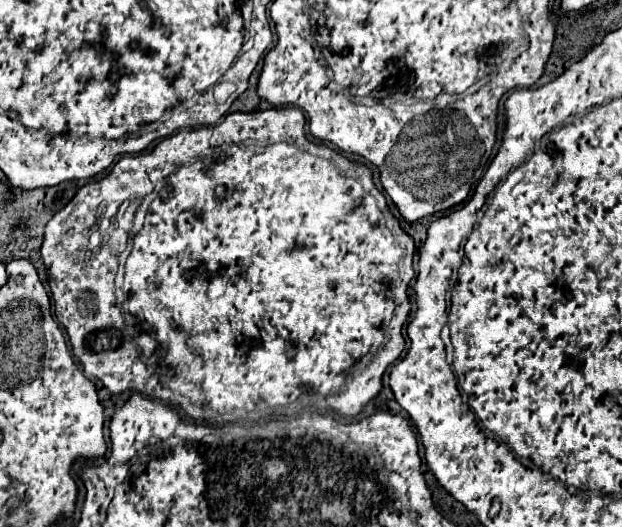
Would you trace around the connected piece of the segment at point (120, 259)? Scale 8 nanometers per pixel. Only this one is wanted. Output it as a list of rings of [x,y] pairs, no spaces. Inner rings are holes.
[[[291,106],[291,108],[267,108],[267,110],[255,110],[255,112],[249,112],[249,113],[244,113],[244,112],[235,112],[235,113],[231,113],[231,114],[228,114],[228,115],[227,115],[227,116],[225,116],[225,120],[223,120],[223,122],[221,122],[221,124],[219,124],[219,126],[215,126],[215,127],[210,127],[210,128],[199,128],[199,130],[181,130],[181,132],[177,132],[177,134],[175,134],[175,136],[169,136],[169,138],[167,138],[167,140],[163,140],[163,142],[165,142],[165,144],[157,144],[157,146],[155,146],[155,148],[153,148],[153,150],[149,150],[149,152],[145,152],[145,154],[135,154],[135,155],[129,155],[129,154],[128,154],[128,155],[124,155],[124,156],[121,156],[121,158],[119,158],[119,162],[117,162],[117,163],[116,163],[116,164],[115,164],[115,165],[114,165],[114,166],[113,166],[113,170],[111,170],[111,172],[109,172],[109,174],[108,174],[108,175],[107,175],[107,176],[105,176],[105,178],[101,178],[101,180],[91,180],[91,182],[87,182],[87,184],[85,184],[85,186],[83,186],[83,188],[79,188],[79,190],[77,190],[77,194],[75,194],[75,196],[73,196],[73,198],[71,198],[71,200],[69,200],[69,202],[67,202],[67,204],[65,204],[65,208],[61,208],[61,210],[59,210],[59,212],[57,212],[57,214],[55,214],[55,216],[53,216],[53,218],[51,218],[51,220],[49,220],[49,222],[47,222],[47,226],[45,226],[45,236],[43,236],[43,246],[41,246],[41,256],[43,256],[43,262],[45,262],[45,266],[47,266],[47,274],[49,274],[49,280],[47,280],[47,282],[49,282],[49,288],[51,288],[51,296],[53,296],[53,302],[55,302],[55,316],[57,316],[57,320],[59,320],[59,322],[61,322],[61,324],[63,324],[63,326],[65,326],[65,330],[67,330],[67,336],[69,336],[69,342],[71,342],[71,348],[73,348],[73,354],[75,354],[75,356],[77,356],[77,360],[79,360],[79,362],[81,362],[81,366],[83,366],[83,372],[85,372],[85,376],[95,376],[95,378],[99,378],[99,380],[101,380],[101,382],[103,382],[103,384],[105,384],[105,388],[107,388],[107,390],[109,390],[109,392],[111,392],[111,394],[123,394],[123,392],[139,392],[139,394],[143,394],[143,396],[147,396],[147,398],[151,398],[151,400],[161,400],[161,402],[165,402],[165,404],[171,404],[171,406],[179,406],[179,408],[181,408],[181,410],[183,410],[183,414],[185,414],[185,416],[187,416],[187,418],[191,418],[191,420],[199,420],[199,422],[205,422],[205,424],[225,424],[225,422],[235,422],[235,420],[237,420],[237,418],[239,418],[239,422],[243,422],[243,420],[251,420],[251,422],[255,422],[255,420],[259,420],[259,418],[261,418],[261,410],[271,410],[271,412],[273,412],[273,408],[275,408],[275,410],[285,410],[285,408],[287,408],[287,406],[293,406],[293,404],[295,404],[295,402],[297,402],[297,400],[299,400],[299,398],[301,398],[301,396],[303,396],[303,410],[305,410],[305,408],[315,408],[315,410],[331,410],[331,412],[335,412],[335,414],[339,414],[339,416],[343,416],[343,418],[355,418],[355,416],[359,416],[359,414],[361,414],[361,412],[363,412],[363,408],[365,408],[365,406],[367,406],[367,404],[369,404],[369,402],[371,402],[371,400],[373,400],[373,398],[375,398],[375,396],[377,396],[377,394],[379,394],[379,392],[381,392],[381,390],[383,390],[383,382],[381,382],[381,380],[383,380],[383,372],[385,372],[385,370],[387,370],[387,366],[389,366],[389,364],[393,364],[393,362],[395,362],[395,360],[397,360],[397,358],[399,358],[399,356],[401,356],[401,352],[403,352],[403,350],[405,350],[405,338],[403,338],[403,326],[405,326],[405,322],[407,322],[407,318],[409,318],[409,314],[411,314],[411,302],[409,302],[409,296],[407,296],[407,286],[409,286],[409,282],[411,282],[411,278],[413,278],[413,266],[411,266],[411,264],[413,264],[413,252],[415,252],[415,248],[413,248],[413,238],[411,238],[411,236],[407,236],[407,234],[405,234],[405,230],[401,230],[401,226],[399,226],[399,220],[397,220],[397,218],[395,218],[395,216],[391,216],[391,214],[389,214],[389,206],[387,206],[387,202],[385,202],[385,196],[383,196],[383,194],[381,194],[381,192],[379,192],[379,190],[377,190],[377,188],[375,188],[375,184],[373,184],[373,174],[371,174],[371,170],[369,170],[369,168],[367,168],[367,166],[365,166],[365,164],[359,164],[359,162],[355,162],[355,160],[349,160],[349,158],[345,158],[345,156],[341,156],[341,154],[337,154],[337,152],[335,152],[335,150],[331,150],[331,148],[327,148],[327,146],[321,146],[321,144],[311,144],[311,142],[309,142],[309,140],[307,140],[307,136],[305,136],[305,118],[303,118],[303,114],[301,114],[301,110],[299,110],[299,108],[293,108],[293,106]],[[133,214],[135,214],[135,217],[134,217],[134,221],[133,221],[133,228],[132,228],[132,233],[137,233],[137,234],[135,234],[135,236],[133,236],[133,235],[132,235],[132,236],[131,236],[131,237],[130,237],[130,239],[129,239],[129,240],[128,240],[128,242],[127,242],[127,236],[129,236],[129,232],[131,232],[131,220],[133,220]],[[123,314],[125,314],[125,318],[129,318],[129,322],[133,322],[133,334],[131,334],[131,332],[129,332],[129,330],[127,330],[127,324],[125,324],[125,318],[123,318]]]

